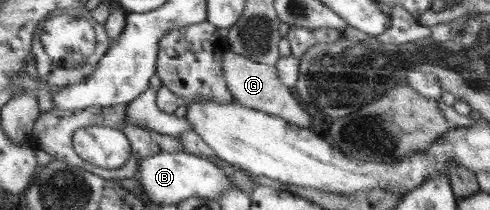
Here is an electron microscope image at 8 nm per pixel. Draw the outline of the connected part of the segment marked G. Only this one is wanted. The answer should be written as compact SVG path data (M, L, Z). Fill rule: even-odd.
M226 50L222 67L229 92L237 103L309 129L313 120L312 116L301 108L289 87L283 86L283 83L278 79L278 72L274 65L254 62L245 56Z

